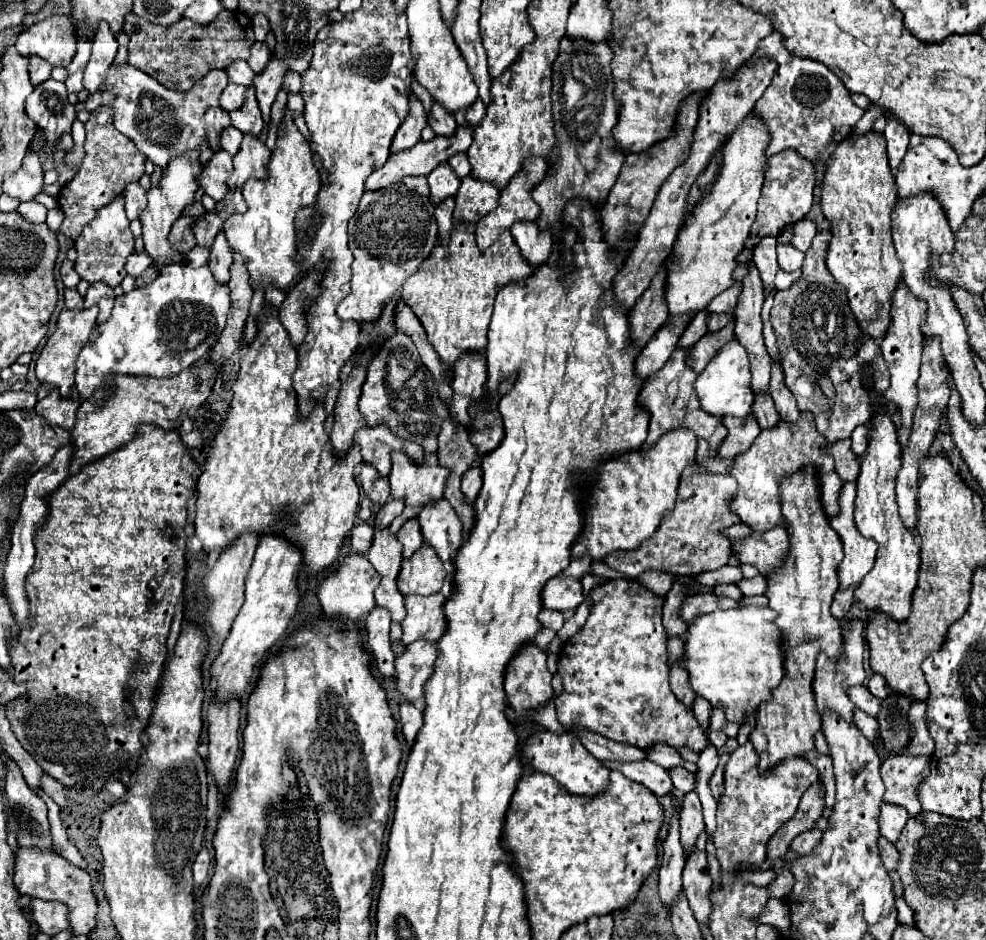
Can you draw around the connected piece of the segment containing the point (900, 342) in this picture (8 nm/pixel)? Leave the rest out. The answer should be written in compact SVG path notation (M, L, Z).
M900 283L892 295L892 321L888 327L886 337L880 343L880 351L882 357L888 365L890 371L890 387L886 389L884 397L888 401L892 401L900 413L902 413L902 429L900 429L900 445L904 447L904 443L908 443L908 431L912 427L912 415L916 409L916 379L918 379L918 369L920 369L920 355L922 355L922 343L924 343L924 335L922 335L922 317L926 311L926 303L916 299L916 295L908 289L906 283Z

